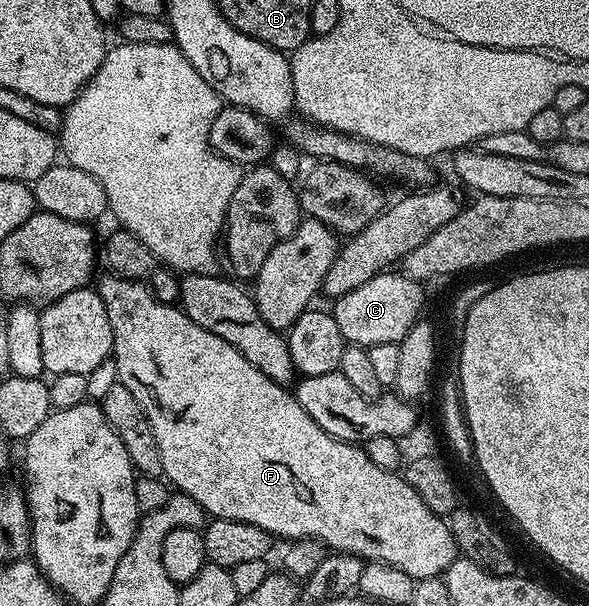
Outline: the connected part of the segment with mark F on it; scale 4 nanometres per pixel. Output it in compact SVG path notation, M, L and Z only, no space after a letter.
M105 274L101 285L96 285L95 290L101 296L103 306L107 310L107 318L111 322L113 335L111 359L117 367L117 379L123 386L127 386L127 390L131 390L131 394L135 394L135 402L139 402L145 417L149 420L151 430L155 434L155 442L159 446L164 479L180 495L189 496L195 502L199 502L202 510L212 519L247 522L251 526L259 526L259 530L267 530L274 538L281 539L282 536L285 542L319 540L326 549L333 552L348 552L351 556L360 556L365 562L370 560L387 562L403 570L403 574L411 574L415 581L441 576L449 569L451 562L458 559L457 543L448 523L435 515L427 506L427 502L419 498L419 494L415 494L415 490L406 482L404 475L379 470L379 466L375 466L375 462L367 458L364 447L324 432L315 422L315 418L311 418L311 414L307 414L307 410L299 406L296 395L288 387L275 383L271 378L267 378L267 374L263 374L263 370L251 366L251 362L247 362L247 358L243 358L243 354L239 354L239 350L235 350L231 342L223 342L223 338L211 334L211 330L195 326L195 322L191 322L191 318L187 318L187 314L181 311L180 307L156 299L154 293L144 283L123 280L116 274Z

